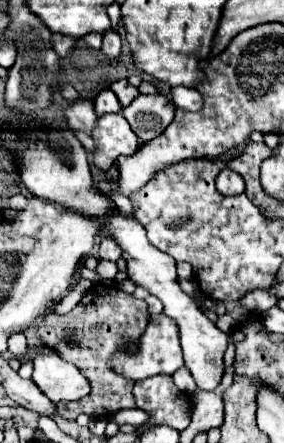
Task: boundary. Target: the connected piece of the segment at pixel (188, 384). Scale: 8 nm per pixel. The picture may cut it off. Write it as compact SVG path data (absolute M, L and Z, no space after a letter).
M186 367L178 369L178 371L172 375L172 379L176 379L176 385L178 385L182 391L186 391L186 393L194 393L194 391L196 391L194 379L192 379L192 375L190 375L190 371L188 371Z

